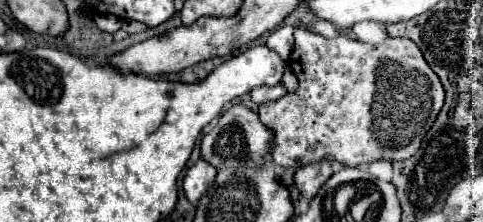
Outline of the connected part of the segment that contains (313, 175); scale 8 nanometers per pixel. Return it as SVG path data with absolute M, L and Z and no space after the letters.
M324 159L322 163L308 163L306 167L298 167L294 181L296 187L300 189L302 195L314 197L318 193L318 189L326 183L326 179L336 173L338 169L342 169L340 163L330 163L330 159Z

